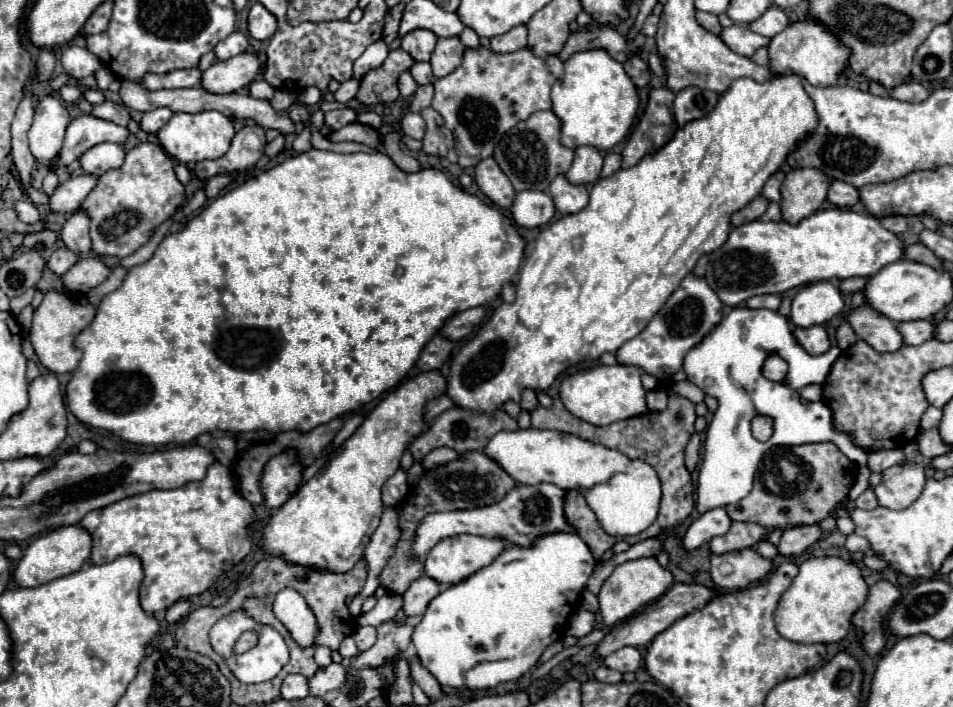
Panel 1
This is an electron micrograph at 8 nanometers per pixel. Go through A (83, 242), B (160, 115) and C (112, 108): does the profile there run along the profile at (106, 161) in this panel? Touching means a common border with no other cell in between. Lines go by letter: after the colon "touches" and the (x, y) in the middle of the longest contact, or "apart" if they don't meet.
A: apart
B: apart
C: apart

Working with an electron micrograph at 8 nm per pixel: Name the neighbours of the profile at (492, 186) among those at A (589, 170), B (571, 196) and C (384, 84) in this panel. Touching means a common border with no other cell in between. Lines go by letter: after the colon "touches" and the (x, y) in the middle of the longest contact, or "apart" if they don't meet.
A: apart
B: apart
C: apart

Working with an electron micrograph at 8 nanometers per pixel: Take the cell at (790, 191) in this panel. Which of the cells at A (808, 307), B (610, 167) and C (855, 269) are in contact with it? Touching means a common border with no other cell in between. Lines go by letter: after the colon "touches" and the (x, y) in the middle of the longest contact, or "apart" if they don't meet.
A: apart
B: apart
C: touches (802, 219)

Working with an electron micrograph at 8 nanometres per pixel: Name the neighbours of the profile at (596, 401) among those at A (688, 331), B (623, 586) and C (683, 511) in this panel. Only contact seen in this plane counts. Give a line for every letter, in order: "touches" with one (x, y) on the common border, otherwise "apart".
A: touches (630, 365)
B: apart
C: touches (593, 423)

